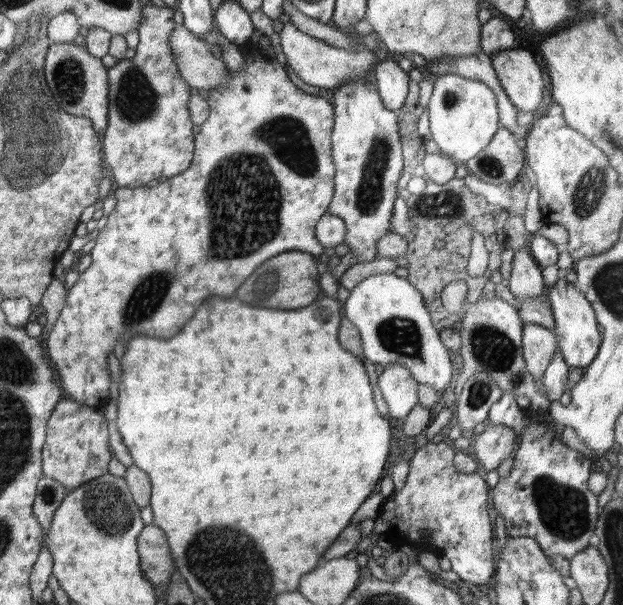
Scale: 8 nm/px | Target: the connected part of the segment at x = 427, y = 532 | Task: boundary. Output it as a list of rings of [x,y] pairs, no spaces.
[[[435,440],[430,441],[427,445],[424,445],[420,449],[417,449],[413,458],[409,460],[410,468],[405,482],[405,486],[400,492],[393,492],[388,498],[386,498],[383,504],[383,511],[381,511],[380,516],[383,520],[388,522],[387,534],[391,539],[395,539],[395,543],[398,544],[408,544],[419,549],[419,551],[434,552],[437,555],[446,555],[447,559],[452,563],[452,570],[459,575],[460,579],[465,581],[470,581],[471,583],[481,585],[486,584],[489,581],[493,581],[494,574],[496,573],[496,552],[493,550],[494,545],[496,545],[495,539],[493,539],[493,527],[491,526],[491,521],[489,520],[489,513],[487,511],[487,503],[489,503],[489,486],[485,478],[481,477],[478,472],[473,473],[463,473],[455,470],[453,466],[453,458],[457,450],[455,450],[452,444],[447,442],[437,442]]]

